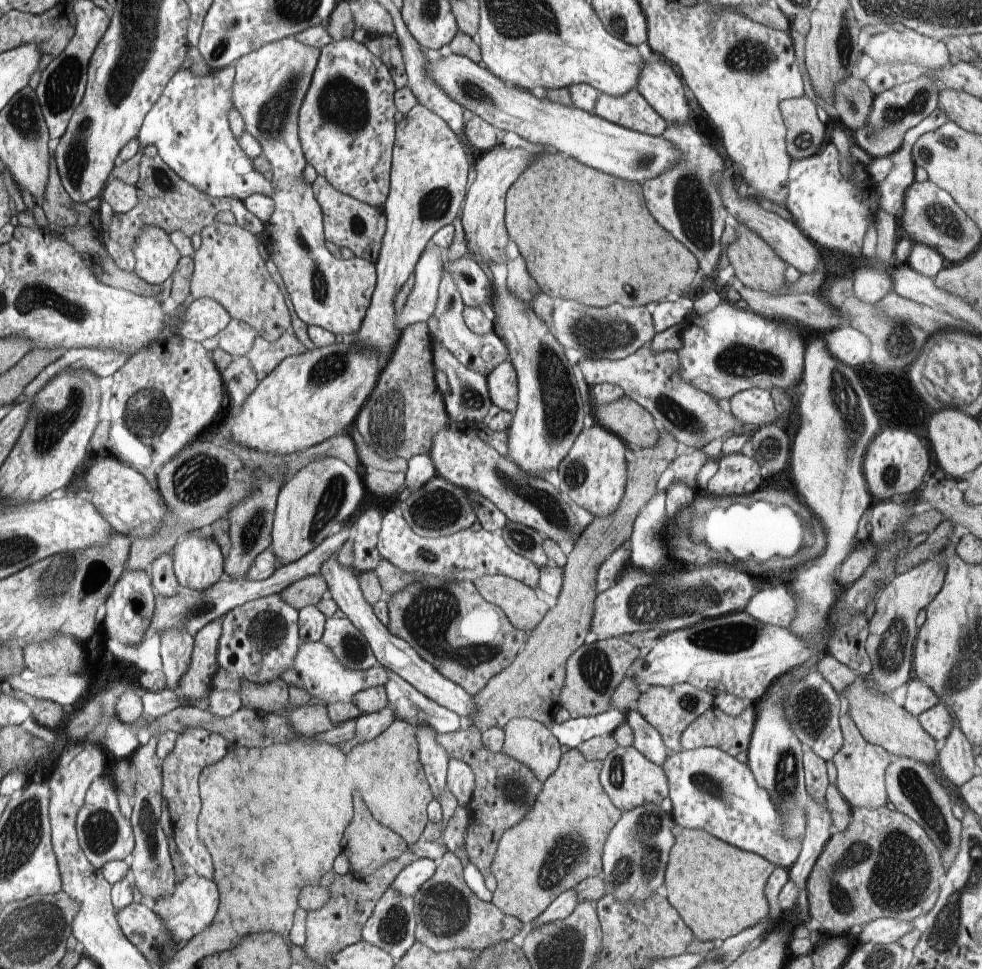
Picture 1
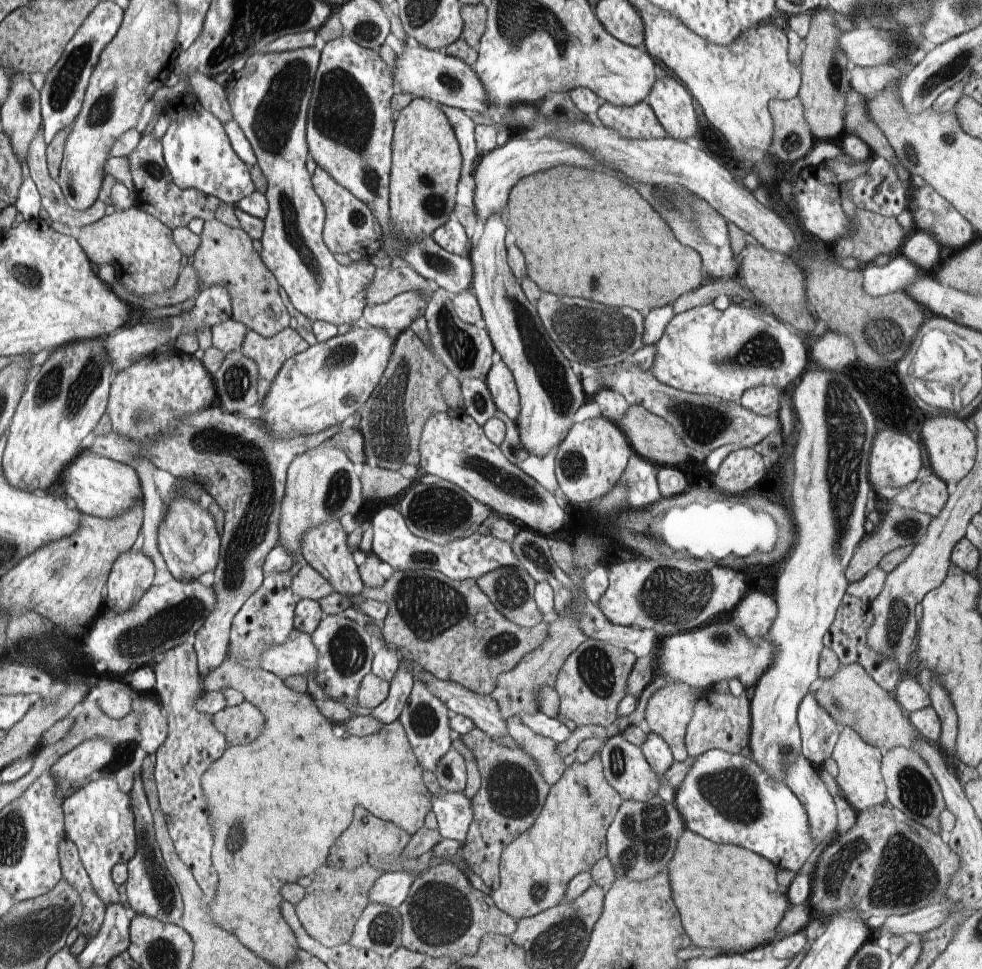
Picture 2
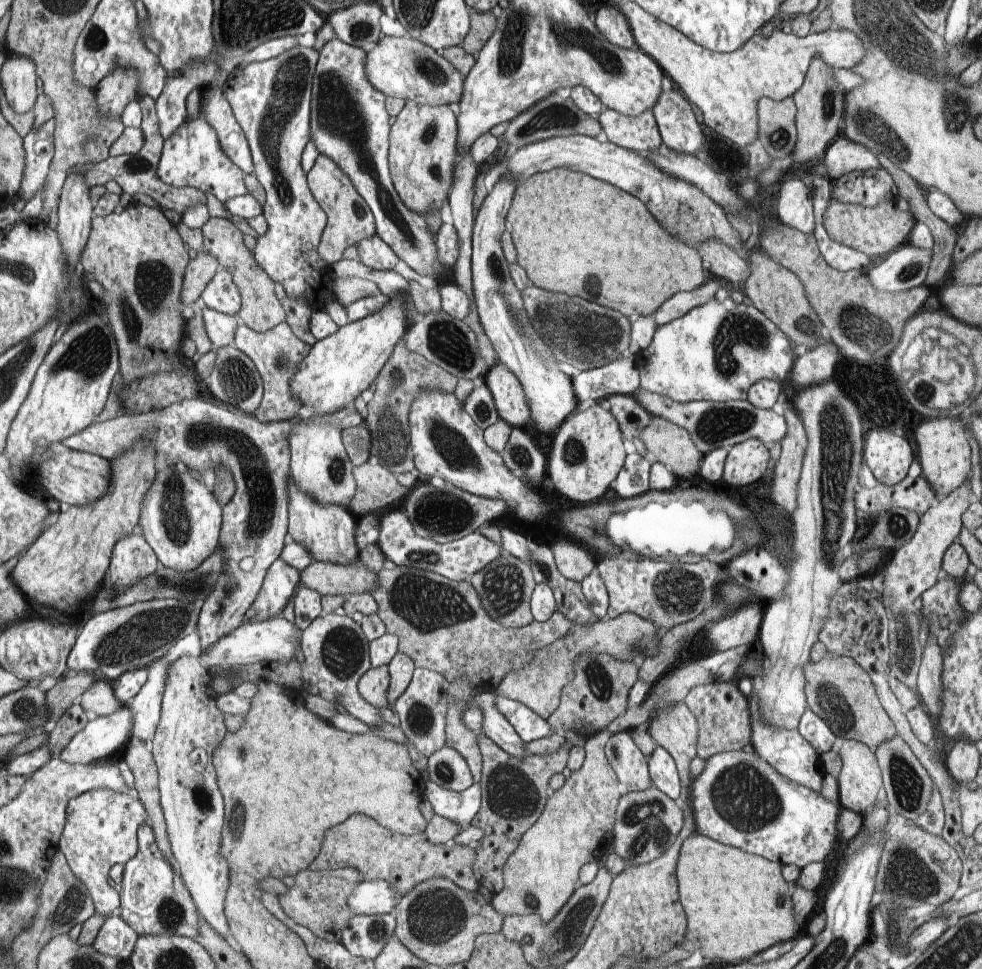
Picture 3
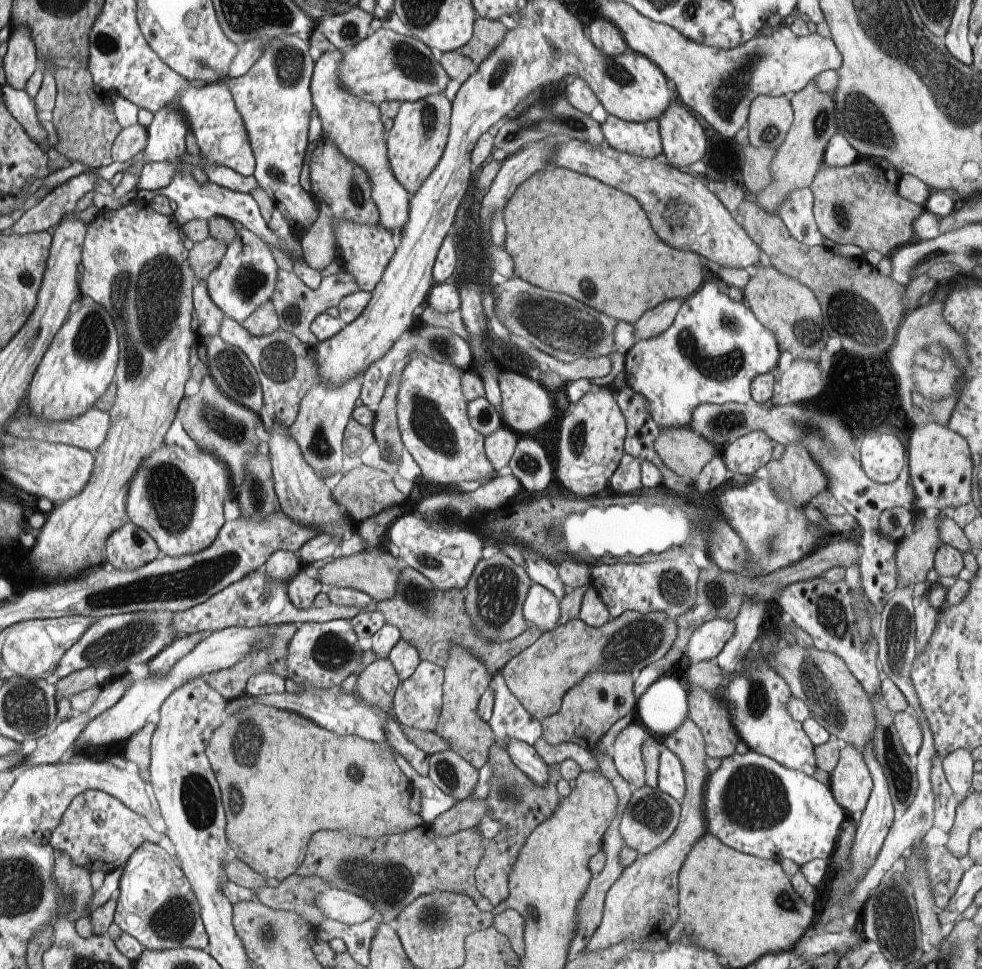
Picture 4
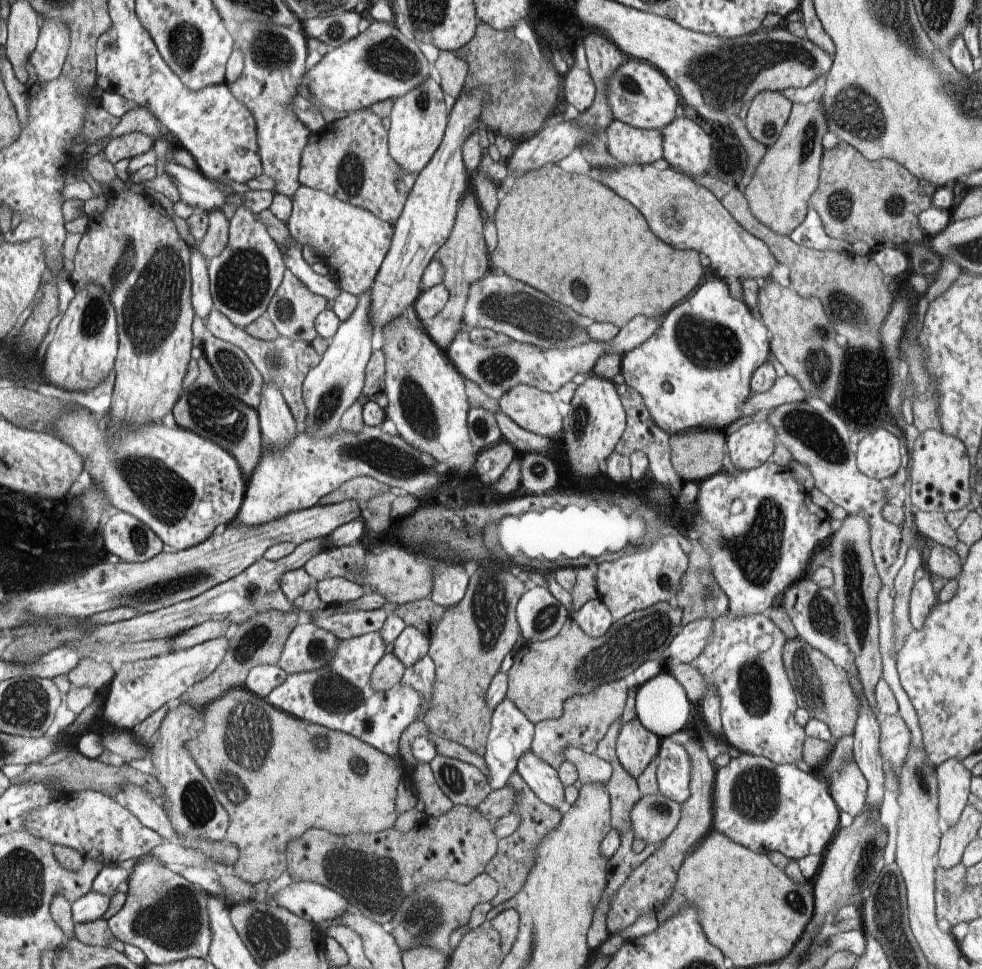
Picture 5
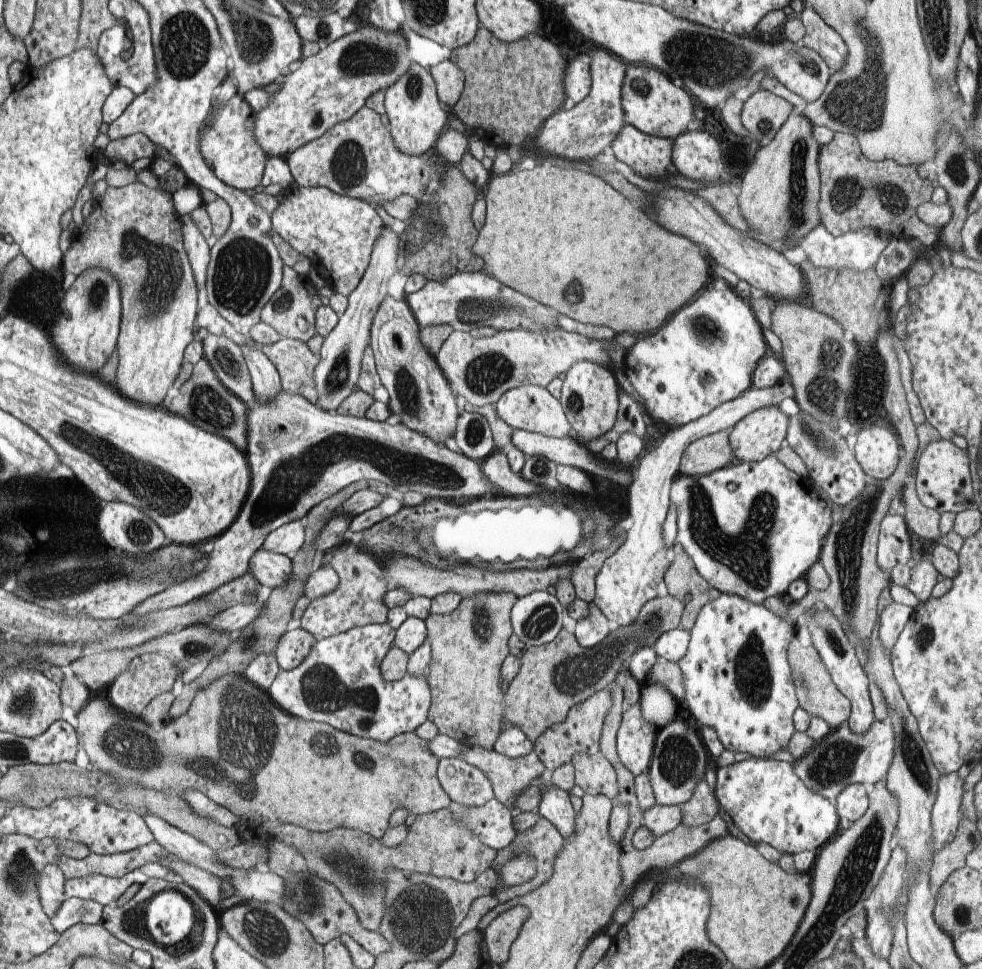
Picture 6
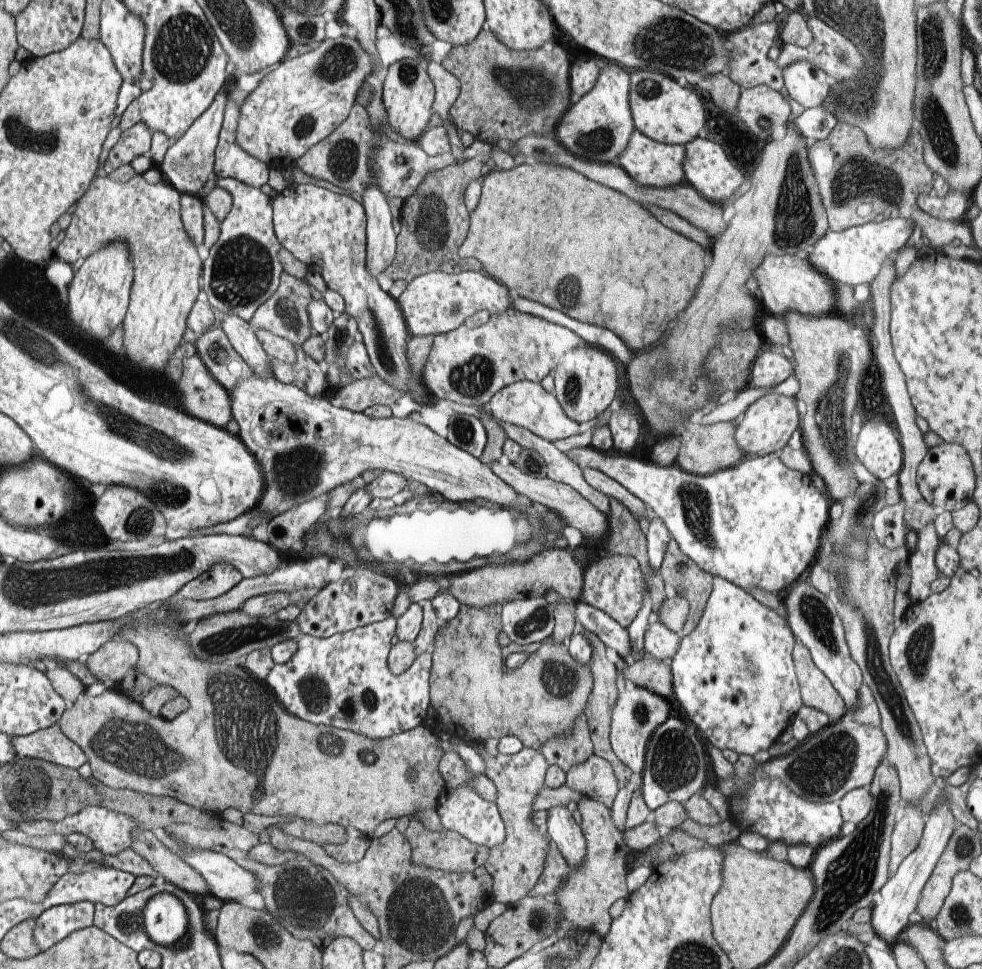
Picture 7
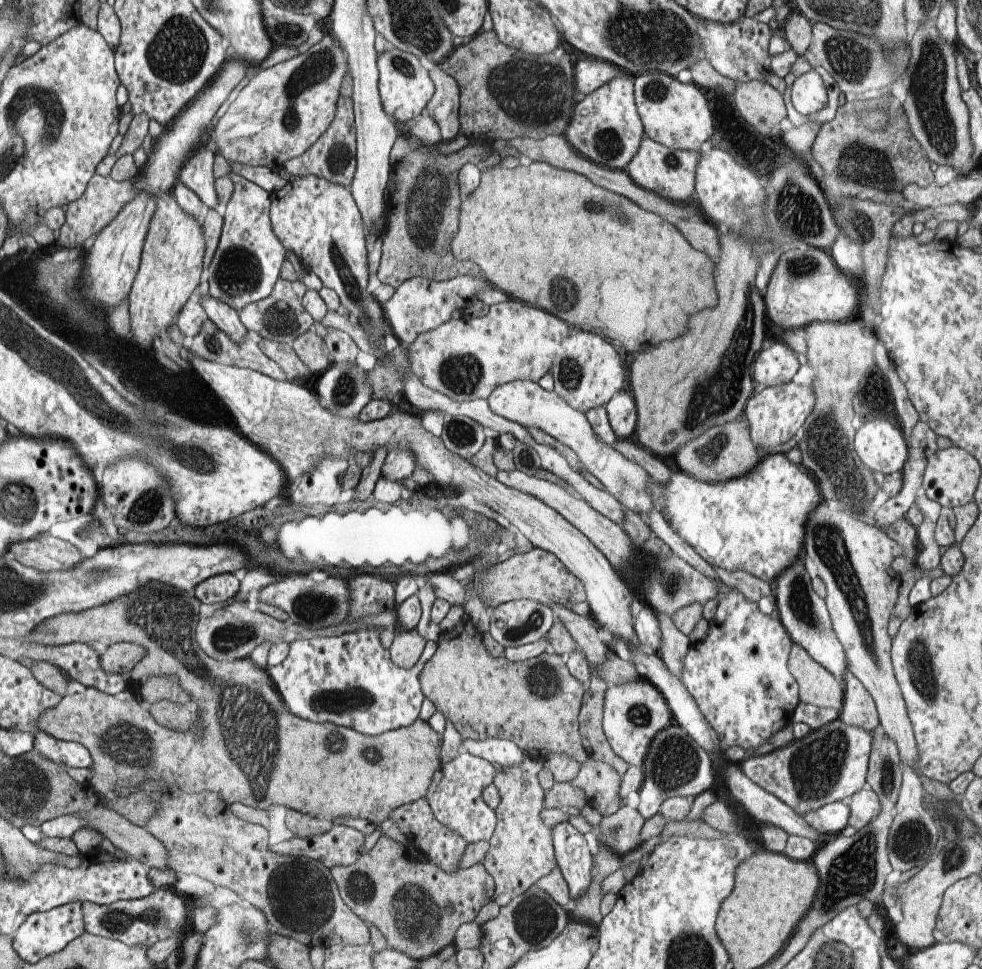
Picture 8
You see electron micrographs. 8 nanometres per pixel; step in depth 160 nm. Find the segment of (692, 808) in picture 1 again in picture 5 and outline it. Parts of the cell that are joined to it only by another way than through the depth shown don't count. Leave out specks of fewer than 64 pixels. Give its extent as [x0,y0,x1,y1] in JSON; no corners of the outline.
[712,753,841,861]

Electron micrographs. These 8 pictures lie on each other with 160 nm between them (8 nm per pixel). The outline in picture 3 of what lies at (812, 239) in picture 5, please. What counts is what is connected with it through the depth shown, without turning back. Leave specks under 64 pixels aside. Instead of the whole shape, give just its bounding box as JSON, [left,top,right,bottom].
[778,178,815,233]

